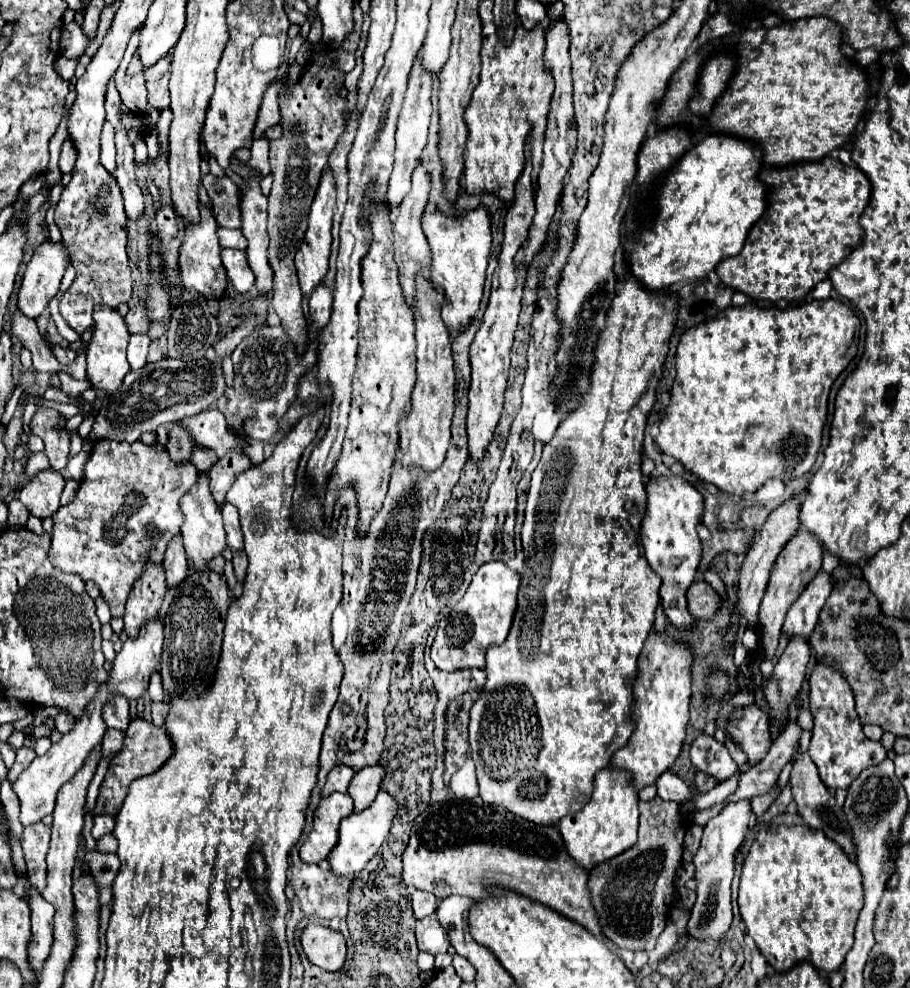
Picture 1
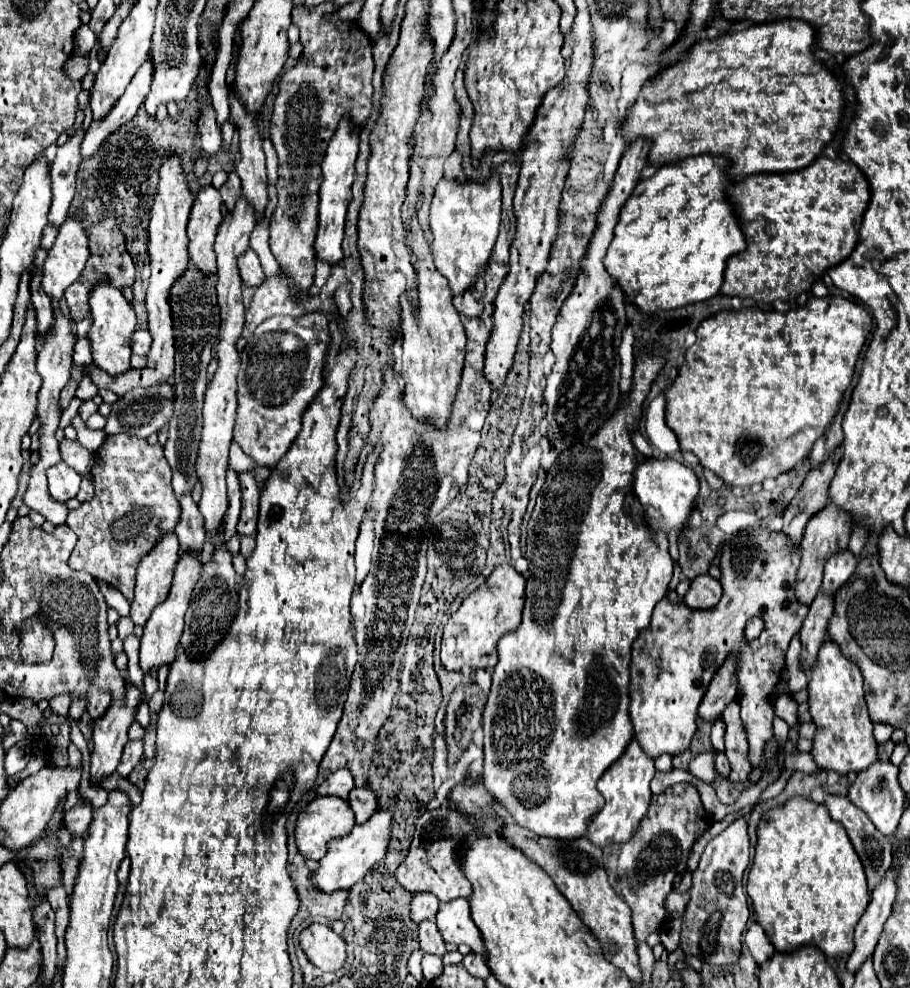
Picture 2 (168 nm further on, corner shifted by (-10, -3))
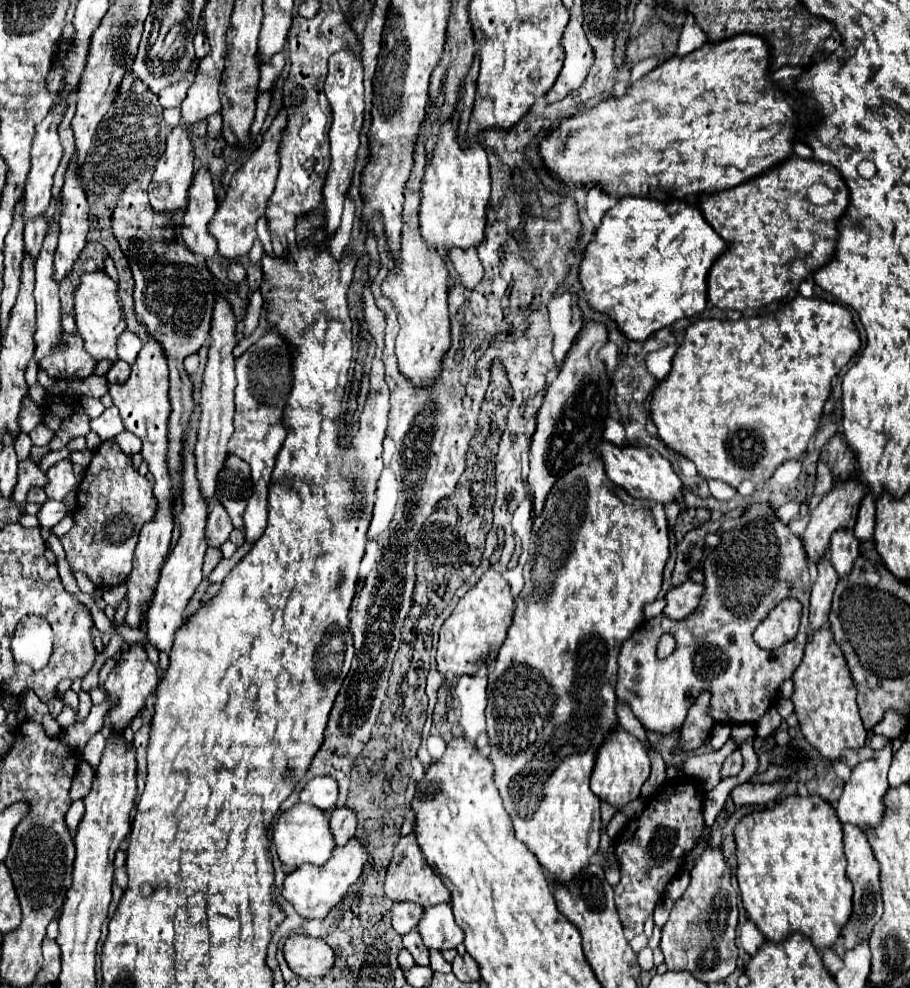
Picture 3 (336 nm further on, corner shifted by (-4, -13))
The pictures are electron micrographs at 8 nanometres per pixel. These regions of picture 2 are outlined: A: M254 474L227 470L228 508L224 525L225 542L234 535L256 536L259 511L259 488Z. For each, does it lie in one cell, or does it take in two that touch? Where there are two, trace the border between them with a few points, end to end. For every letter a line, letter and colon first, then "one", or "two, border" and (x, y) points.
A: two, border (238, 474), (241, 493), (241, 505), (235, 524), (235, 530), (238, 534)

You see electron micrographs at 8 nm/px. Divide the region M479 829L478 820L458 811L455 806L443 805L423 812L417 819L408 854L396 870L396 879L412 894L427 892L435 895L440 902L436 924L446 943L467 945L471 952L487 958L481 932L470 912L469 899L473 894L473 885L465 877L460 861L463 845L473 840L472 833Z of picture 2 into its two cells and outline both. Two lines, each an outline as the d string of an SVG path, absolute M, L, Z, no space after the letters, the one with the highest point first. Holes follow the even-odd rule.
M443 805L432 811L423 812L417 819L408 854L396 870L397 882L412 894L427 892L435 895L440 904L445 904L452 899L470 899L473 894L473 885L465 877L460 859L463 845L473 840L472 833L479 829L478 820L458 811L455 806Z
M452 899L445 904L440 904L436 924L446 943L454 943L457 946L467 945L471 952L487 958L481 932L471 917L469 899Z

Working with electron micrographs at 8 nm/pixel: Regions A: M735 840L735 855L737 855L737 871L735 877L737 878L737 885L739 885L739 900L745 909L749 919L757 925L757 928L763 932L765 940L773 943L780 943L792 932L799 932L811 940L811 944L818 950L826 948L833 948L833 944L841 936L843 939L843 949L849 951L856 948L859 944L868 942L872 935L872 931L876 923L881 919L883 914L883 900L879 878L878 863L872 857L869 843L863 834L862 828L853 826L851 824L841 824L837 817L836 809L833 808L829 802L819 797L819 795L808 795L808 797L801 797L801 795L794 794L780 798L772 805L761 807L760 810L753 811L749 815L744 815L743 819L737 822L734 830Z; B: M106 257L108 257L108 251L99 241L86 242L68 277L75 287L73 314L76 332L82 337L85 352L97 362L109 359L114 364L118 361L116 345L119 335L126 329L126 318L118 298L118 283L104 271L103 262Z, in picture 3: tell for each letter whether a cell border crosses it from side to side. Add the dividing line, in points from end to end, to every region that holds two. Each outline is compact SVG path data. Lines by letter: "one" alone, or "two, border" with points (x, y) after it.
A: two, border (842, 824), (845, 876), (852, 886), (852, 907), (848, 919), (841, 926), (840, 935)
B: two, border (103, 269), (97, 268), (86, 272), (75, 286)

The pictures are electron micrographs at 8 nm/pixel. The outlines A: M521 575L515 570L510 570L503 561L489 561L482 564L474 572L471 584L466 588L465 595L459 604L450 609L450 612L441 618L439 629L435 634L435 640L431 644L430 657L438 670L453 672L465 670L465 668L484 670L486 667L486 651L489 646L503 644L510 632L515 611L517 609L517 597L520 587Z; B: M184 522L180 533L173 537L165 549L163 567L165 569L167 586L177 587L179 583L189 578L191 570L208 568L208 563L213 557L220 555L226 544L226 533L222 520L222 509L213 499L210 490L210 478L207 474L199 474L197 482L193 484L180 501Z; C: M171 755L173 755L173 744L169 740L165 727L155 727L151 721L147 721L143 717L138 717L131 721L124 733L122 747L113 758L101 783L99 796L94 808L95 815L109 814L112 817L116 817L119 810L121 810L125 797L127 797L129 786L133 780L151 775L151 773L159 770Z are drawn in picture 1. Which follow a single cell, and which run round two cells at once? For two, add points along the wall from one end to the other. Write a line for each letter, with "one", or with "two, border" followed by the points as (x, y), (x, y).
A: one
B: two, border (180, 532), (187, 564), (191, 569)
C: one

